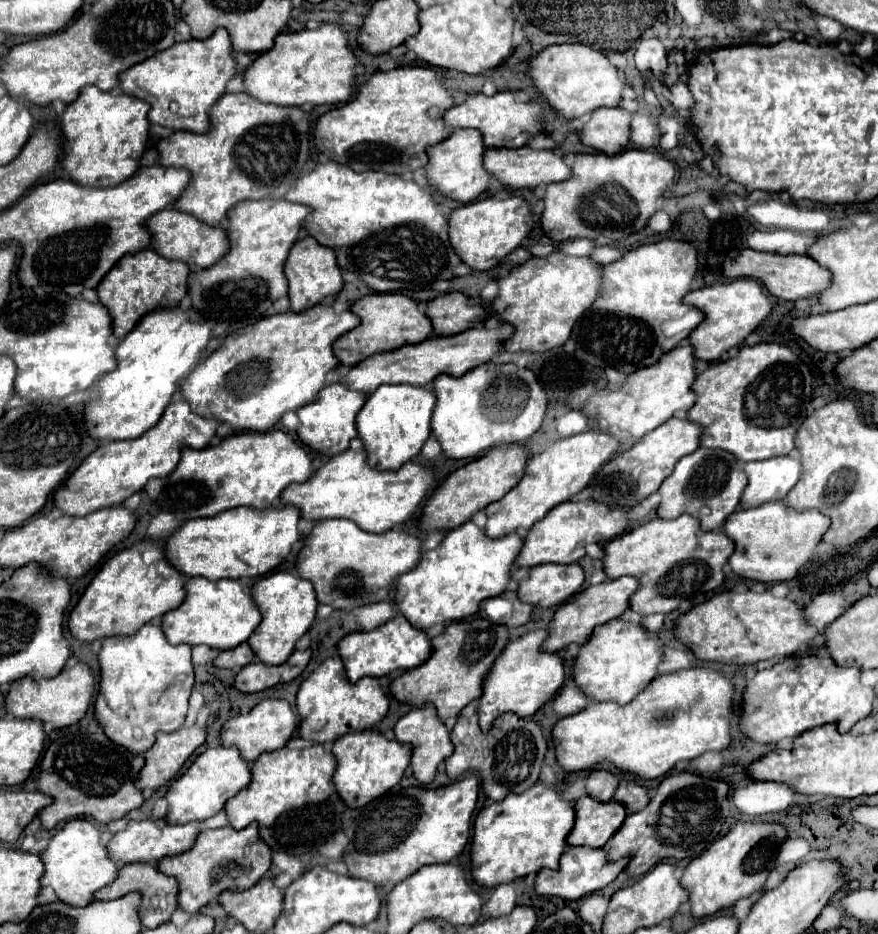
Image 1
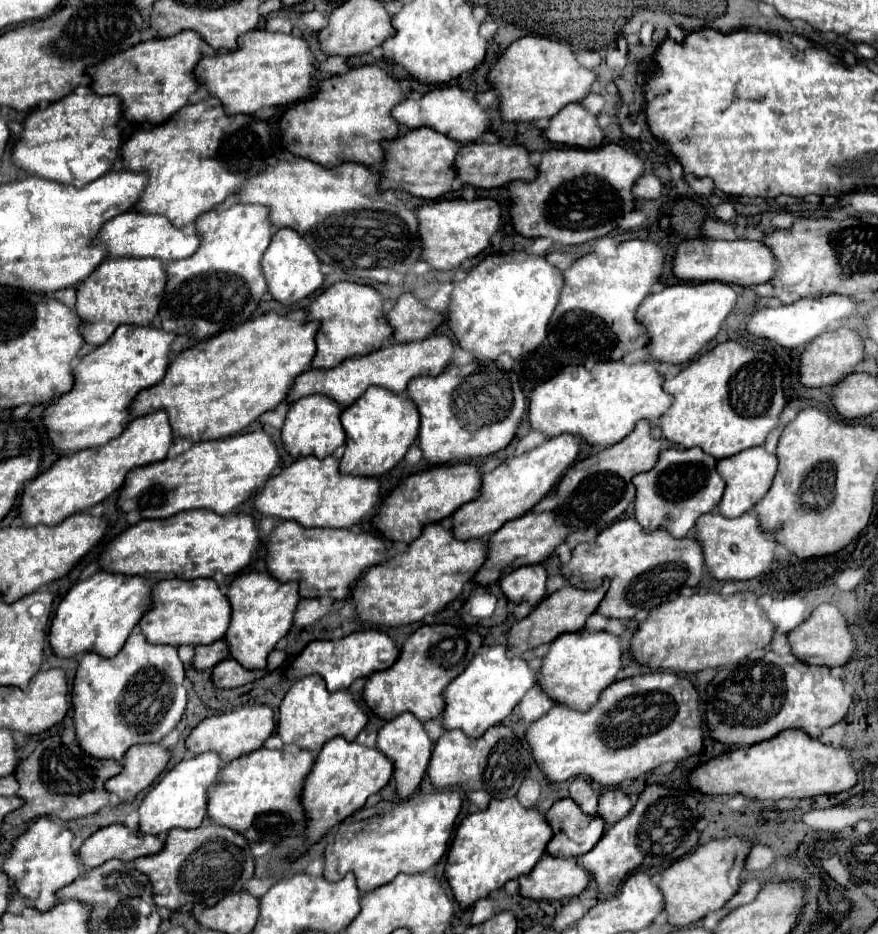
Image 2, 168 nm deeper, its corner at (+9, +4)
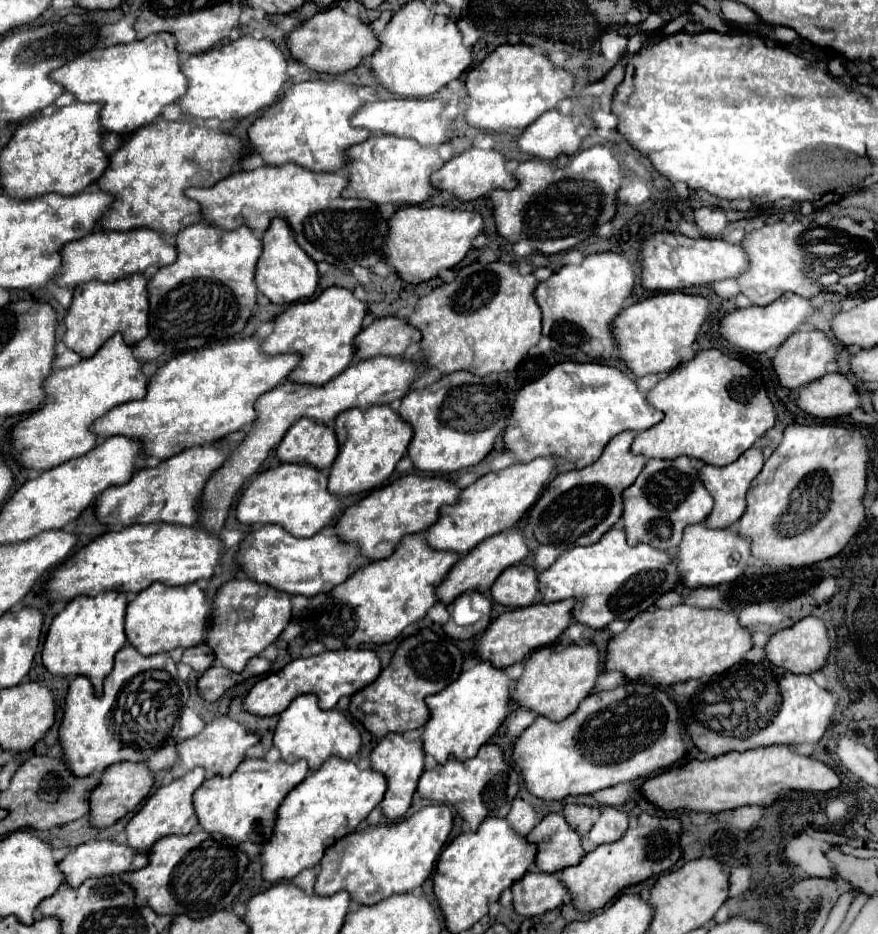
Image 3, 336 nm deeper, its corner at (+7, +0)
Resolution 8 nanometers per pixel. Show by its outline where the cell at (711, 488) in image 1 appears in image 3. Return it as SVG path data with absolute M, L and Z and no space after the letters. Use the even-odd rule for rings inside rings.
M680 456L674 462L654 458L648 460L634 484L626 488L626 492L622 492L622 498L622 522L628 544L650 544L652 548L658 548L662 552L674 552L682 540L682 530L688 524L704 522L714 504L712 496L706 492L698 478L696 464L686 456Z

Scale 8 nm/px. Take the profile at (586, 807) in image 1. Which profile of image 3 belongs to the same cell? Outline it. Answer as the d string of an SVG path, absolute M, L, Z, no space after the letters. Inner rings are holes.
M548 814L528 834L528 842L536 844L536 866L550 874L578 864L584 856L580 836L560 814Z

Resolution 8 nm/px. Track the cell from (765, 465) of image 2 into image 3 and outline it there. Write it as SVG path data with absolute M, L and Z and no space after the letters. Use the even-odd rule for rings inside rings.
M748 448L738 460L734 460L734 464L728 466L702 466L698 472L698 478L702 480L704 488L710 492L710 496L714 496L714 508L706 520L708 528L728 528L734 526L738 522L738 518L744 514L746 508L746 492L750 488L750 482L760 474L764 466L764 458L762 458L762 450L760 448Z

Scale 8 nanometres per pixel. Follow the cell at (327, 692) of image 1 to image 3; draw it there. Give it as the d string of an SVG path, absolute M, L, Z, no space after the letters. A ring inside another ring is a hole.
M302 694L280 714L274 732L274 746L280 750L284 762L296 762L304 758L310 770L318 770L332 756L352 760L360 750L360 732L356 724L338 710L320 710L318 698L314 694Z

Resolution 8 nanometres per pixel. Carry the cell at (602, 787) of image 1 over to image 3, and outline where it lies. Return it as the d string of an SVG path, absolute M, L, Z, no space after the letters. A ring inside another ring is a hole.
M568 804L564 808L564 818L570 826L574 826L574 830L580 834L580 836L586 836L592 828L592 808L588 806L578 806L578 804Z

